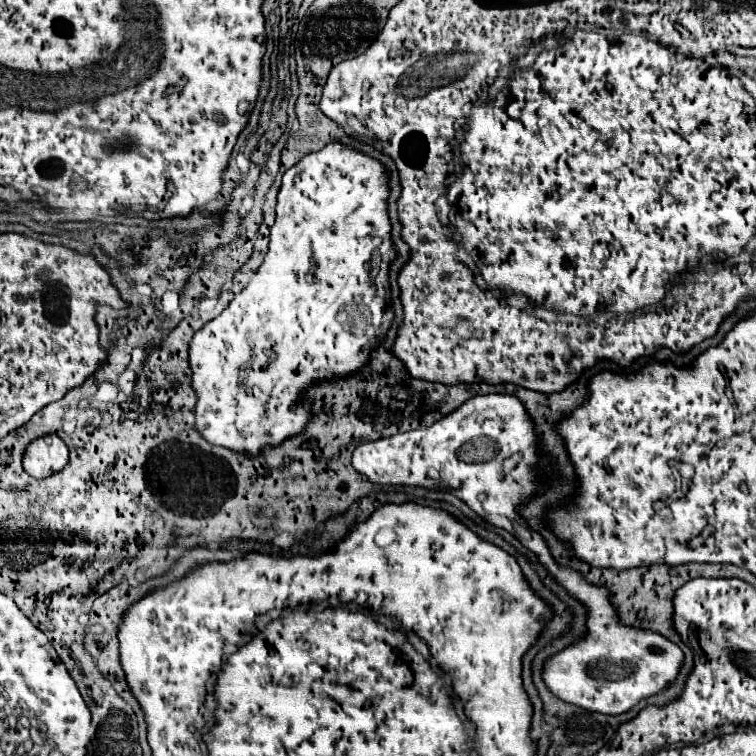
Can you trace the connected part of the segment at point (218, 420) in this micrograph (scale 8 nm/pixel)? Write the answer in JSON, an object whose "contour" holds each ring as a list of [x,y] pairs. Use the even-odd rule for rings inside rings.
{"contour":[[[331,142],[315,154],[307,154],[301,162],[297,162],[295,166],[291,166],[283,174],[283,184],[281,184],[281,190],[277,196],[277,218],[271,228],[269,252],[267,252],[263,264],[259,266],[259,270],[255,272],[251,282],[231,300],[231,304],[223,310],[223,314],[217,316],[215,320],[207,322],[193,336],[193,340],[189,344],[189,362],[191,362],[191,370],[193,370],[193,390],[197,392],[195,426],[197,426],[197,430],[201,430],[205,440],[209,440],[213,444],[227,446],[227,448],[237,450],[239,454],[245,454],[245,456],[257,456],[263,446],[277,446],[285,438],[299,434],[305,428],[305,422],[309,420],[309,402],[291,400],[291,388],[297,390],[301,396],[301,394],[305,394],[305,390],[313,382],[317,382],[321,378],[331,378],[333,374],[339,374],[339,376],[353,374],[357,368],[361,368],[367,362],[373,346],[377,346],[383,340],[387,328],[393,322],[393,312],[387,306],[387,294],[389,294],[387,270],[389,270],[389,262],[395,258],[395,248],[391,242],[391,224],[389,224],[389,216],[387,216],[387,194],[389,194],[387,180],[389,178],[385,174],[383,164],[379,164],[377,160],[373,160],[353,148],[347,148],[339,142]]]}

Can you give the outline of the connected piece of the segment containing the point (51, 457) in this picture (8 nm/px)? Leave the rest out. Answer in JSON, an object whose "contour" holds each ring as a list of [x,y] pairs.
{"contour":[[[47,434],[45,438],[37,438],[37,442],[31,442],[23,458],[25,472],[33,478],[47,478],[65,468],[67,462],[69,448],[57,434]]]}

